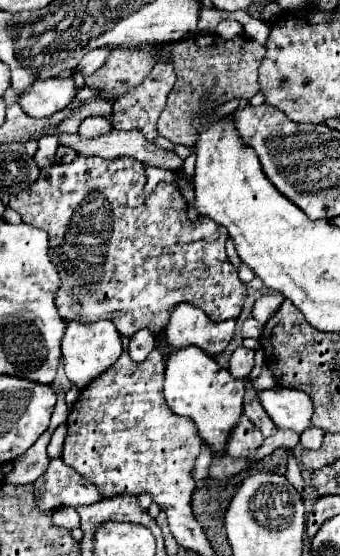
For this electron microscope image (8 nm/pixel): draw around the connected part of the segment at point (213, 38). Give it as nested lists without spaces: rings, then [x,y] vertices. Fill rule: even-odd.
[[[213,32],[201,34],[187,40],[179,40],[169,44],[173,54],[173,66],[177,74],[177,82],[173,92],[167,96],[165,112],[159,116],[159,136],[171,140],[173,144],[185,144],[193,148],[195,144],[195,130],[191,126],[191,116],[199,108],[201,96],[209,96],[209,100],[225,104],[231,98],[247,98],[251,100],[259,92],[259,66],[263,60],[263,44],[255,40],[247,40],[245,36],[235,36],[225,40]]]

